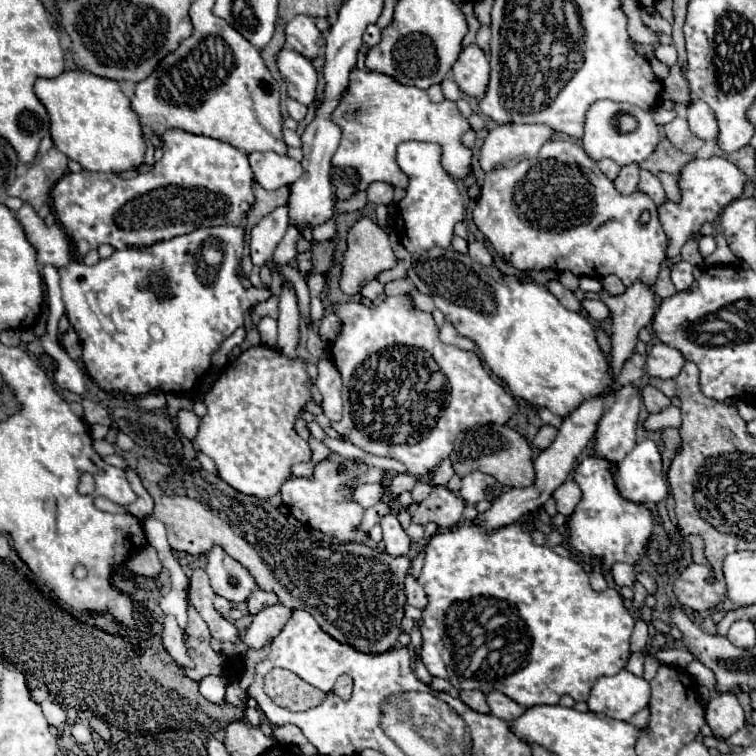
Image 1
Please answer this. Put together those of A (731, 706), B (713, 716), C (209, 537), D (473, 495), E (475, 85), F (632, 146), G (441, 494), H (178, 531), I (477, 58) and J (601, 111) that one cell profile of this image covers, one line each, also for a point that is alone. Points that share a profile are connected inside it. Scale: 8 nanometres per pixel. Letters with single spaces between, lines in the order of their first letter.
A B
C H
D
E I
F J
G

